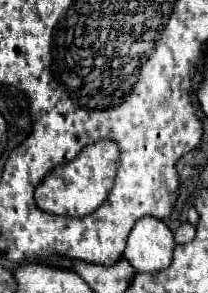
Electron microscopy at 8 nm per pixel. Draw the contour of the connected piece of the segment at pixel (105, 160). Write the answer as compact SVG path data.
M98 141L88 145L74 161L66 163L64 167L56 167L46 181L36 189L34 199L36 205L54 215L68 215L68 217L86 217L94 213L112 189L112 179L116 177L118 169L118 149L110 141Z

